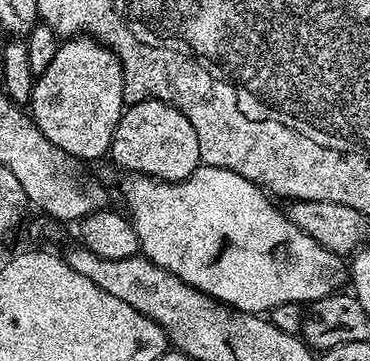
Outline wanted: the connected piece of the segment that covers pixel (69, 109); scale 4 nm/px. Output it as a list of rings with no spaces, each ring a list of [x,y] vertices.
[[[69,37],[58,46],[55,58],[42,75],[36,76],[33,92],[29,95],[31,118],[38,129],[59,149],[66,151],[74,160],[101,159],[109,155],[109,146],[115,137],[115,129],[125,110],[125,78],[117,54],[96,39]]]

